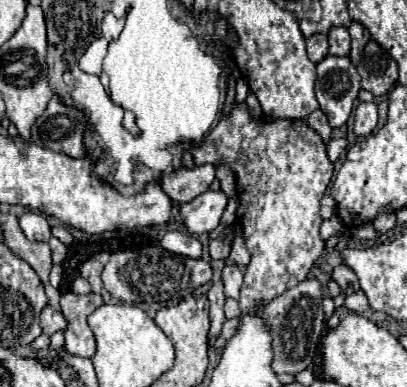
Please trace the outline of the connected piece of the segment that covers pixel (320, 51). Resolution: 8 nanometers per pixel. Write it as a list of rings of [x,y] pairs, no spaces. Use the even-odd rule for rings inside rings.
[[[316,34],[316,36],[306,38],[306,52],[308,52],[308,58],[314,64],[324,60],[328,56],[328,40],[326,40],[326,36],[324,34]]]

